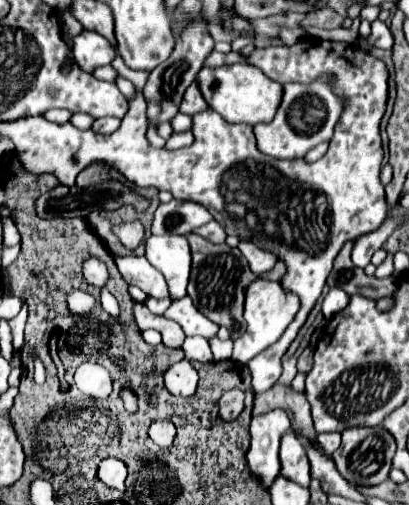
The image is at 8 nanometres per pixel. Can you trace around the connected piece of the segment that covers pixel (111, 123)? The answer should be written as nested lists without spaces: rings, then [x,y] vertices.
[[[102,117],[102,119],[94,121],[92,129],[96,133],[114,133],[118,129],[118,125],[120,125],[120,119],[116,119],[116,117]]]

